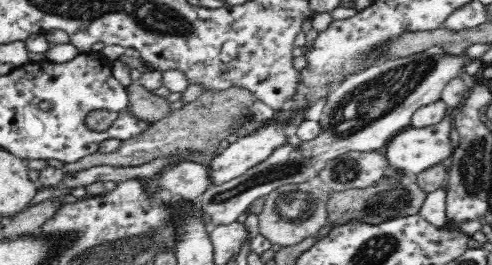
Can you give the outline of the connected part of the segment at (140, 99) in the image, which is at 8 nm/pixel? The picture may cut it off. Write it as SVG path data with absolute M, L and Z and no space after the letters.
M135 81L126 87L129 97L126 114L149 124L165 118L169 111L169 103L163 97L153 95L151 90L143 88Z

